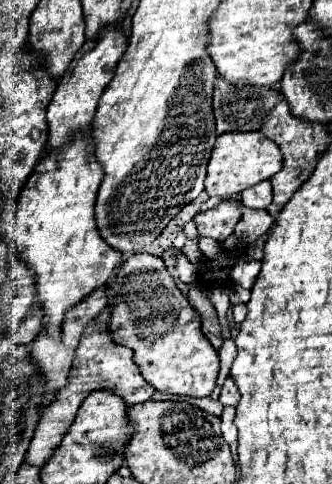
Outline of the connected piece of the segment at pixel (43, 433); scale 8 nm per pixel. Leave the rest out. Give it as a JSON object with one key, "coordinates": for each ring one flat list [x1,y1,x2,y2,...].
{"coordinates":[[95,321,95,325,91,325,87,335,83,335,83,341,77,347,71,375,69,375,67,385,63,387,63,393,59,393,59,397,55,397,55,401,51,401,51,409,47,409,47,413,43,413,43,417,35,429,35,435,31,439,31,445,29,445,29,451,25,457,31,465,41,467,47,461,47,457,55,451,57,443,63,439,63,435,71,427,81,401,85,399,85,395,89,391,95,391,95,389,107,389,107,391,119,395,127,405,149,401,151,395,155,393,155,387,151,387,143,379,139,367,133,363,131,349,127,349,123,345,115,345,107,333,107,327,101,325,99,321]]}

